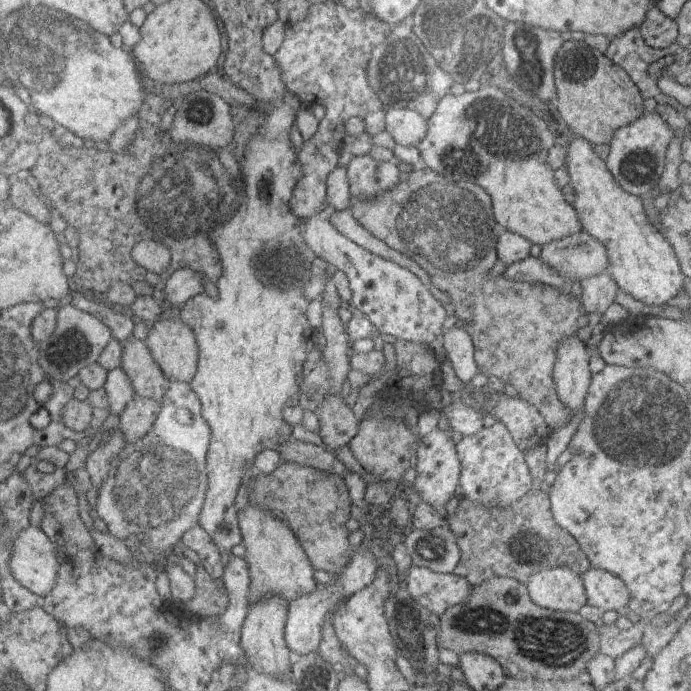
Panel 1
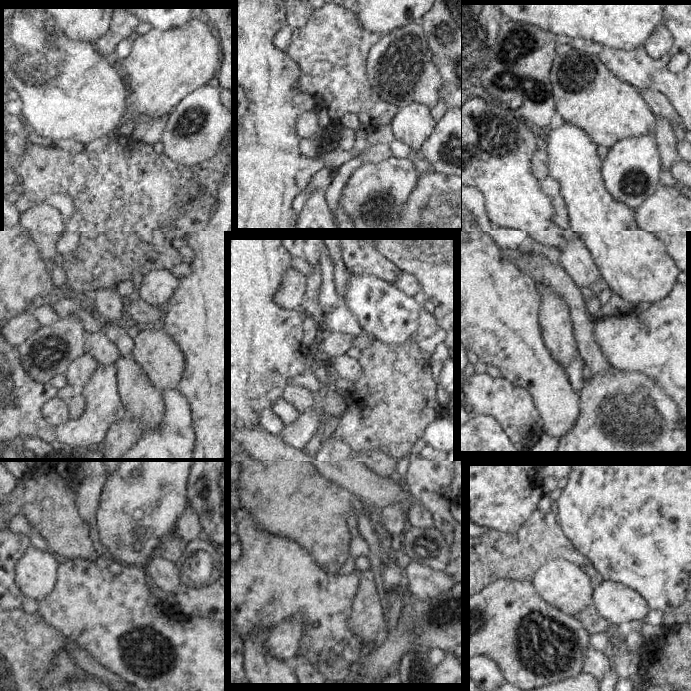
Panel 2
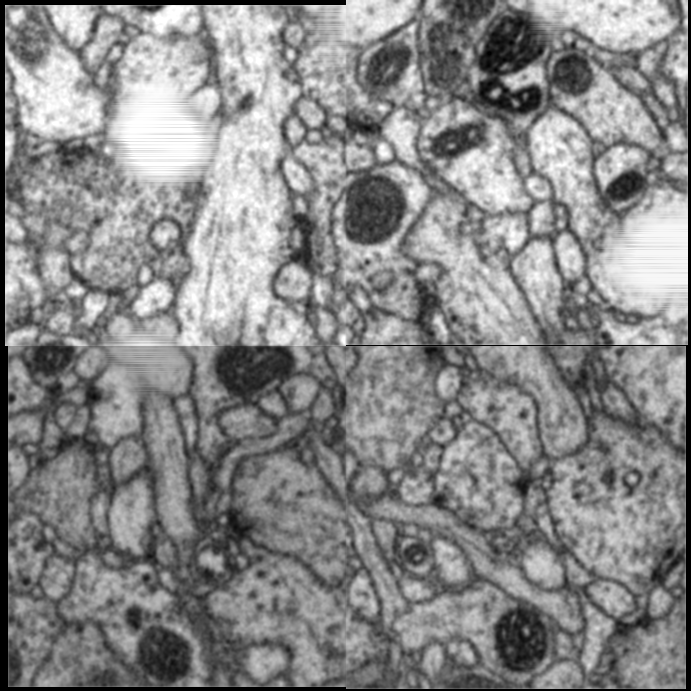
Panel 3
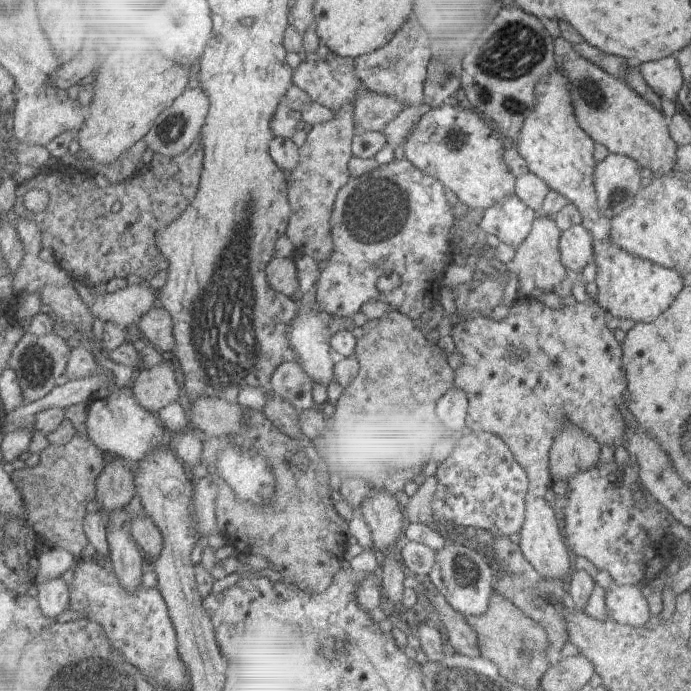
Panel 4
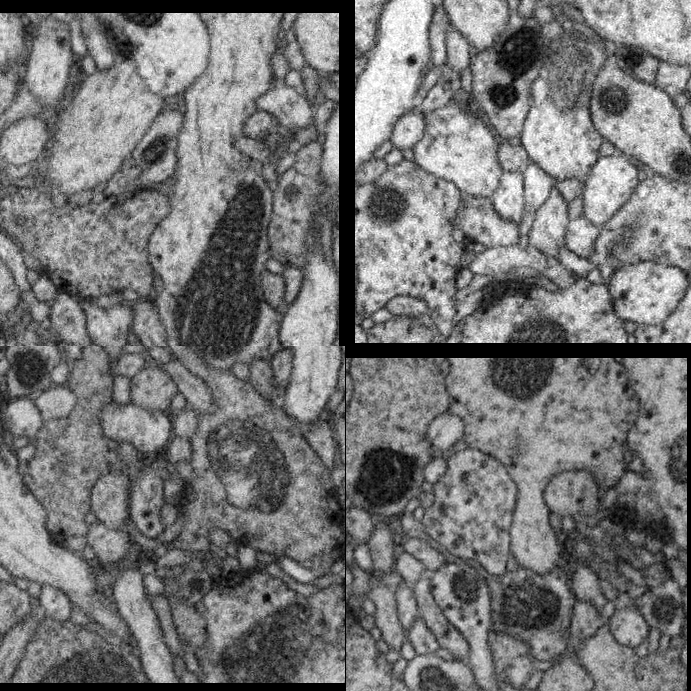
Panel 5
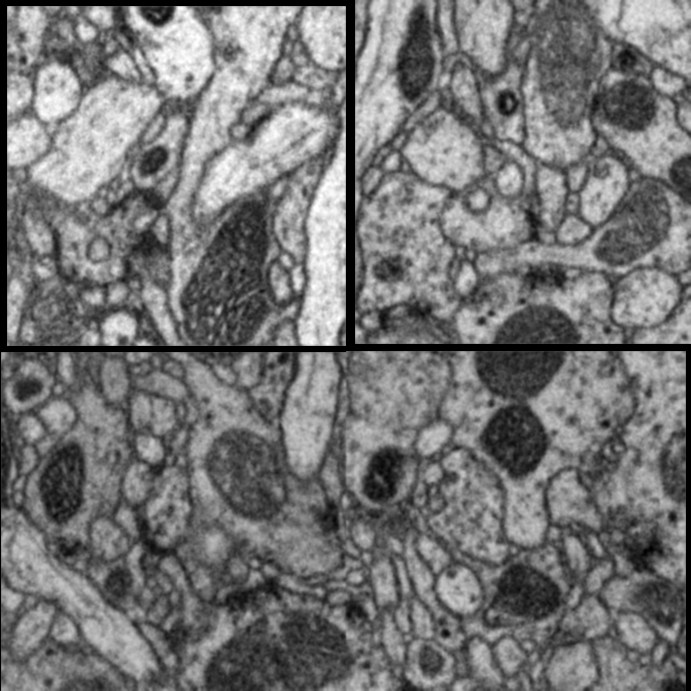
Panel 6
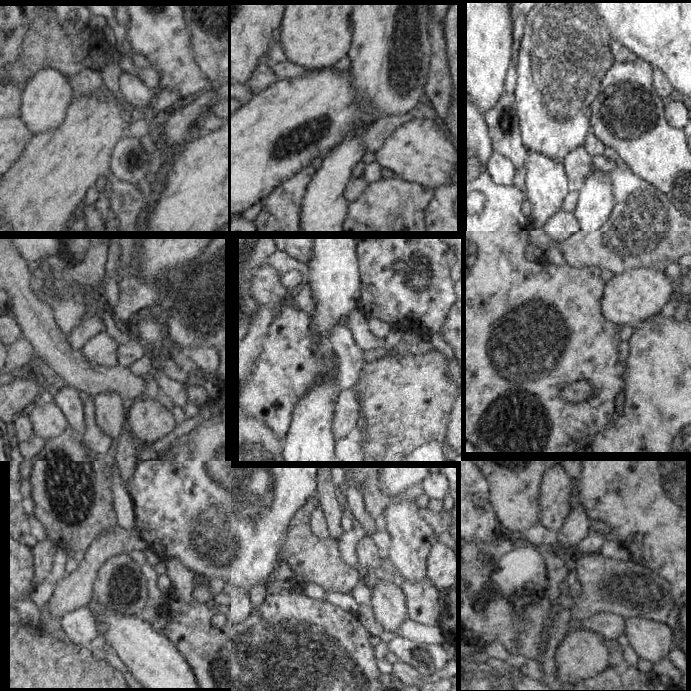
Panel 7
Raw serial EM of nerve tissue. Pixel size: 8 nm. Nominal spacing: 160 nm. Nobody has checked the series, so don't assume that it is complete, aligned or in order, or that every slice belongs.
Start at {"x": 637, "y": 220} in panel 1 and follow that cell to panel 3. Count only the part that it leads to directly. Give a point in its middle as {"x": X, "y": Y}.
{"x": 562, "y": 149}

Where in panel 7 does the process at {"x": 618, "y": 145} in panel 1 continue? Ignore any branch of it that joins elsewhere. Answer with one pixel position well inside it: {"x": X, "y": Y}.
{"x": 595, "y": 206}

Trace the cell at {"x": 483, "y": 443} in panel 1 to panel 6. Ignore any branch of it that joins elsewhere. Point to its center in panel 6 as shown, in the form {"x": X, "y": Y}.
{"x": 473, "y": 521}

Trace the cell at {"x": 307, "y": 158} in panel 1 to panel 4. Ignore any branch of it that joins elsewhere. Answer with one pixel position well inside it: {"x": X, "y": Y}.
{"x": 333, "y": 82}

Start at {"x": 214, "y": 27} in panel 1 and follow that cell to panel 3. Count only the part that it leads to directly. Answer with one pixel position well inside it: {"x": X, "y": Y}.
{"x": 155, "y": 74}

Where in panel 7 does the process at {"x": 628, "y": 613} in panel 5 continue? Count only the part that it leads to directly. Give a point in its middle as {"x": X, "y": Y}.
{"x": 653, "y": 641}

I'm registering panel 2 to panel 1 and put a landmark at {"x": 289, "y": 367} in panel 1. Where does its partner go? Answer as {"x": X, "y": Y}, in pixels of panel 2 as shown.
{"x": 281, "y": 377}

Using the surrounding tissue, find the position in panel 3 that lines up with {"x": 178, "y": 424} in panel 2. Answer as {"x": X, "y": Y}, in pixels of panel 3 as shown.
{"x": 193, "y": 422}

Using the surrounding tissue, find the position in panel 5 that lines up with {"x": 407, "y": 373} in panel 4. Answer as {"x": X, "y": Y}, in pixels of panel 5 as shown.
{"x": 403, "y": 385}

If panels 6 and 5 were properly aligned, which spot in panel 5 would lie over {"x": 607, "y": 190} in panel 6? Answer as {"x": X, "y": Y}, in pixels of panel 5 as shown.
{"x": 607, "y": 189}

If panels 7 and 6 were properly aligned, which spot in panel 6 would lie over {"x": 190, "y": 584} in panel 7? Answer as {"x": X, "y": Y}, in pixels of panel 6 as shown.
{"x": 180, "y": 593}

